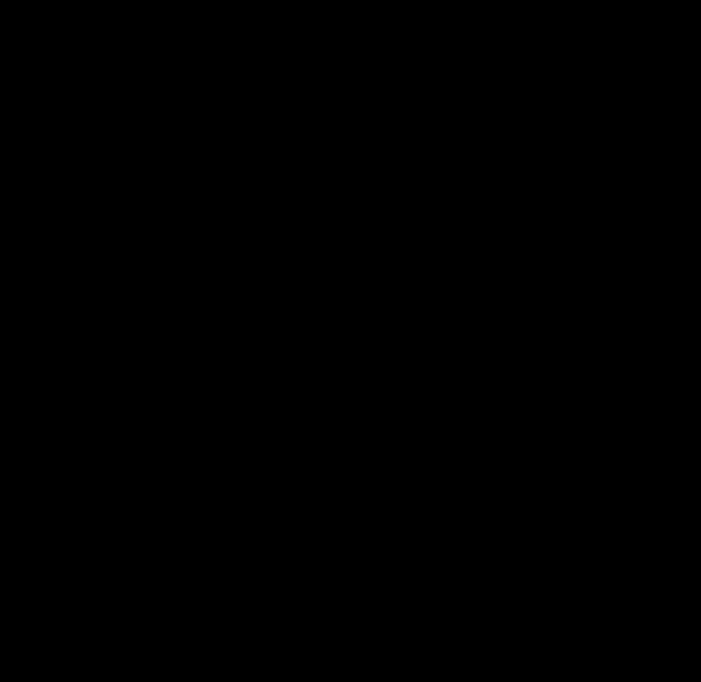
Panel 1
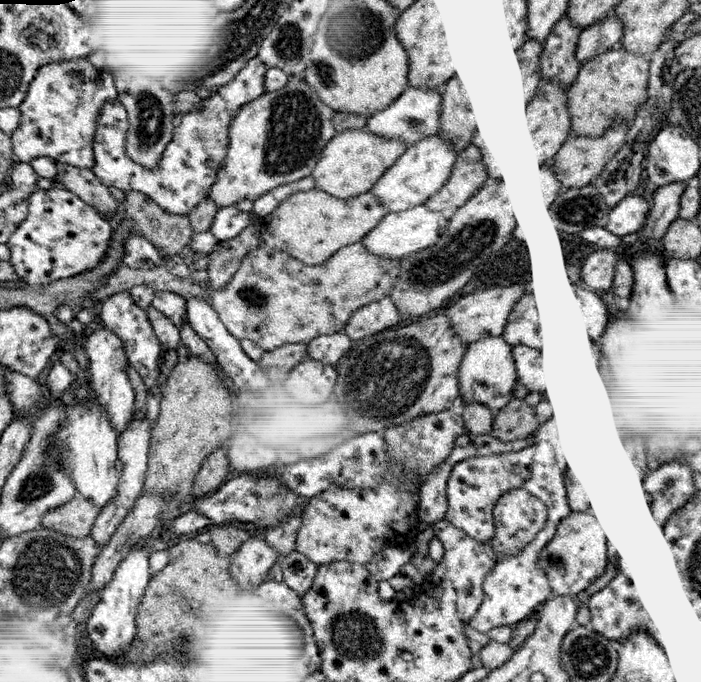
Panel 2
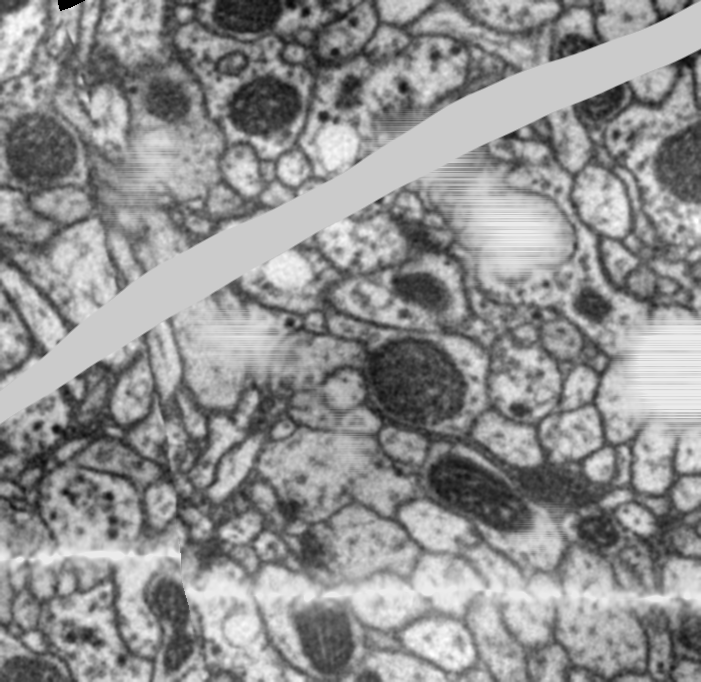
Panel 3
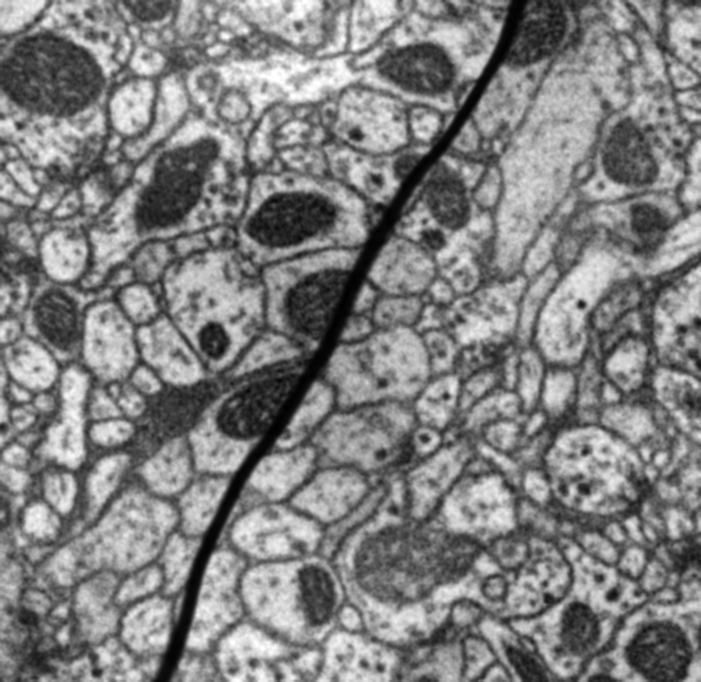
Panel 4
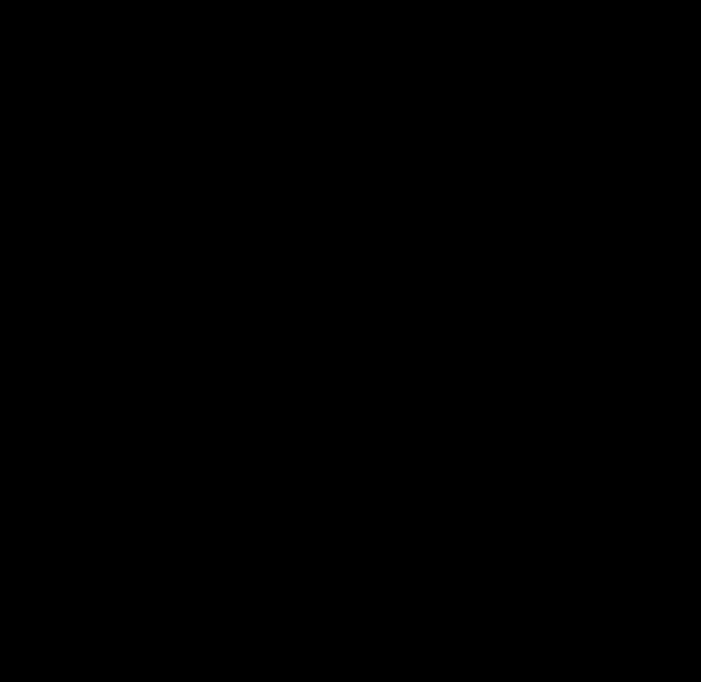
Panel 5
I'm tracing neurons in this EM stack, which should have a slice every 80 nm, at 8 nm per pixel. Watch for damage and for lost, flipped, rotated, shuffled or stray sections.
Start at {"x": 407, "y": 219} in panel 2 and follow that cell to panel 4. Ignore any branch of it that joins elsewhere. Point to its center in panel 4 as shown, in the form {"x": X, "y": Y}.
{"x": 310, "y": 400}

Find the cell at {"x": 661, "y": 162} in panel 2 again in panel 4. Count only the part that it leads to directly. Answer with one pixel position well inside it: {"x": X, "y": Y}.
{"x": 42, "y": 524}

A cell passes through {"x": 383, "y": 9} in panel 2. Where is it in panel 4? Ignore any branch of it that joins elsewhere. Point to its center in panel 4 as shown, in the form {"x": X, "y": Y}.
{"x": 299, "y": 600}

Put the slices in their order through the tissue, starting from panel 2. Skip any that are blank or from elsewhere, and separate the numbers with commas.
2, 3, 4

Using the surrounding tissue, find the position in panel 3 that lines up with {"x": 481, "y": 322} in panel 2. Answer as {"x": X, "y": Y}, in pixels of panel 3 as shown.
{"x": 516, "y": 434}

